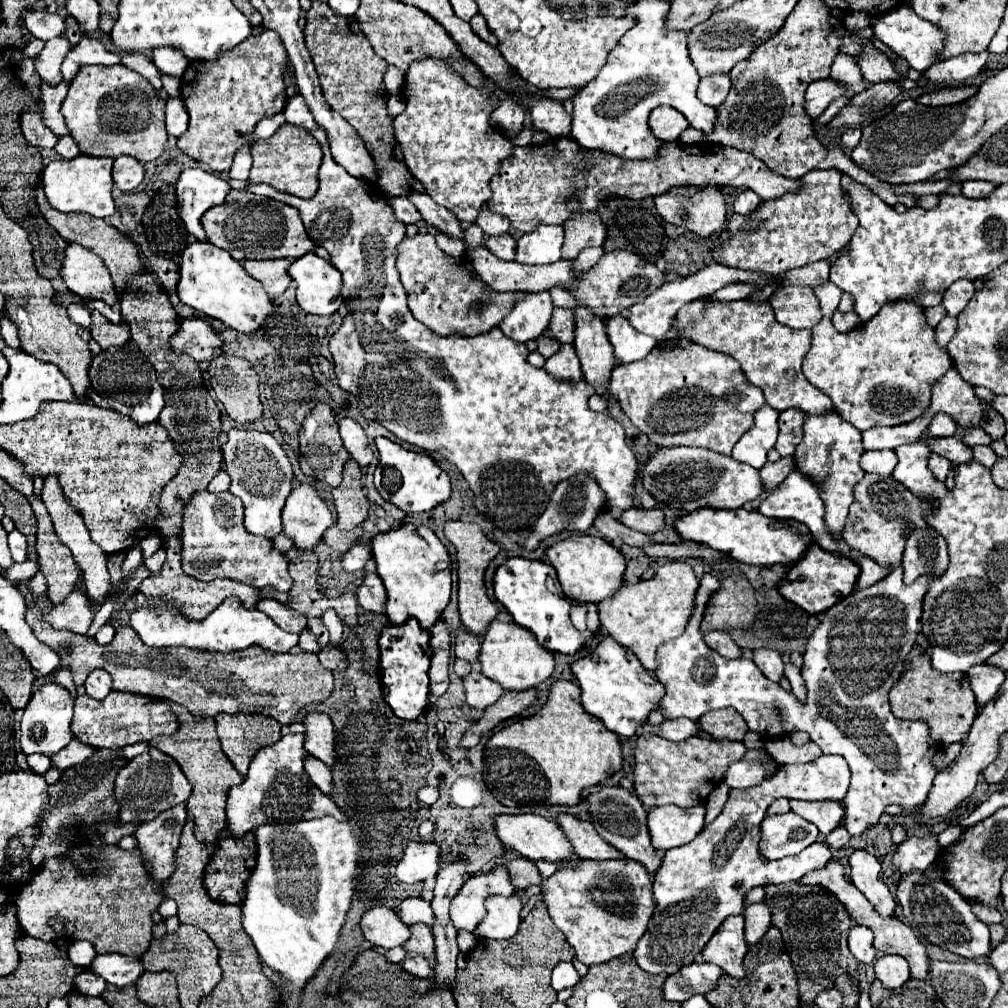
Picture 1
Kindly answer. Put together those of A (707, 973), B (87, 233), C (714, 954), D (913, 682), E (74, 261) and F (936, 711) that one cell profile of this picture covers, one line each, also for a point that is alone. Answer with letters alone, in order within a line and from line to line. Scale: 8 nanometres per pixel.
A
B
C
D F
E

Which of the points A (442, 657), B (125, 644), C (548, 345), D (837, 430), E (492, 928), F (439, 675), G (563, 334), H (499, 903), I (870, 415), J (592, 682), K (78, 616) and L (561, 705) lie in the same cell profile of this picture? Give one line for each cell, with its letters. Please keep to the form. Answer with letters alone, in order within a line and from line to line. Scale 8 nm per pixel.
A F
B
C
D
E H
G
I
J
K
L

